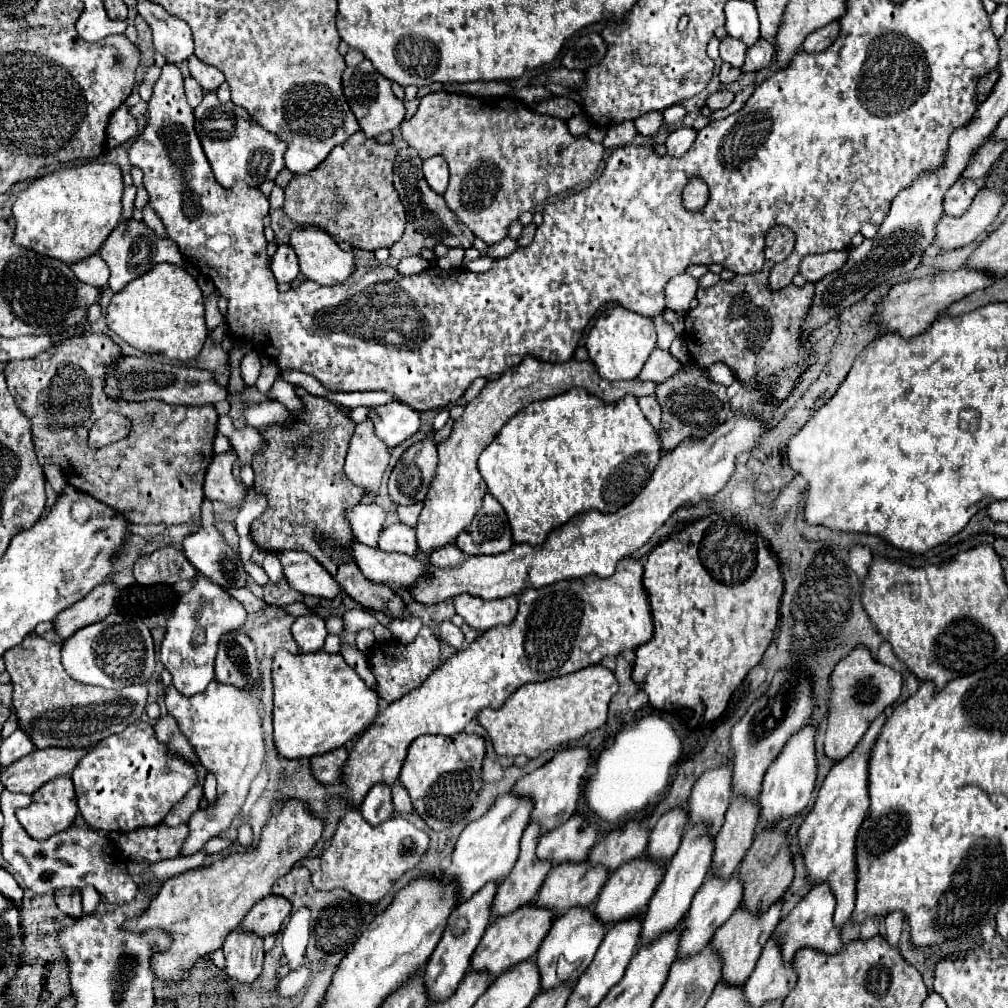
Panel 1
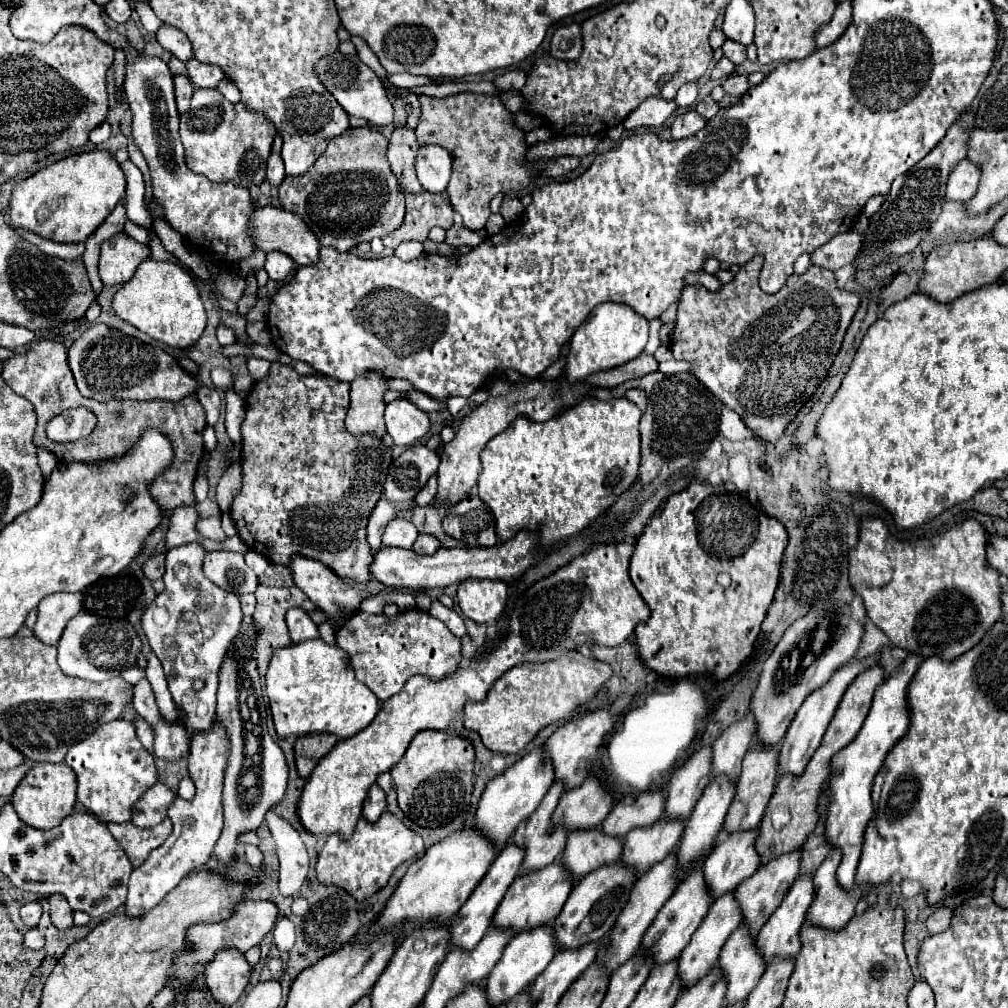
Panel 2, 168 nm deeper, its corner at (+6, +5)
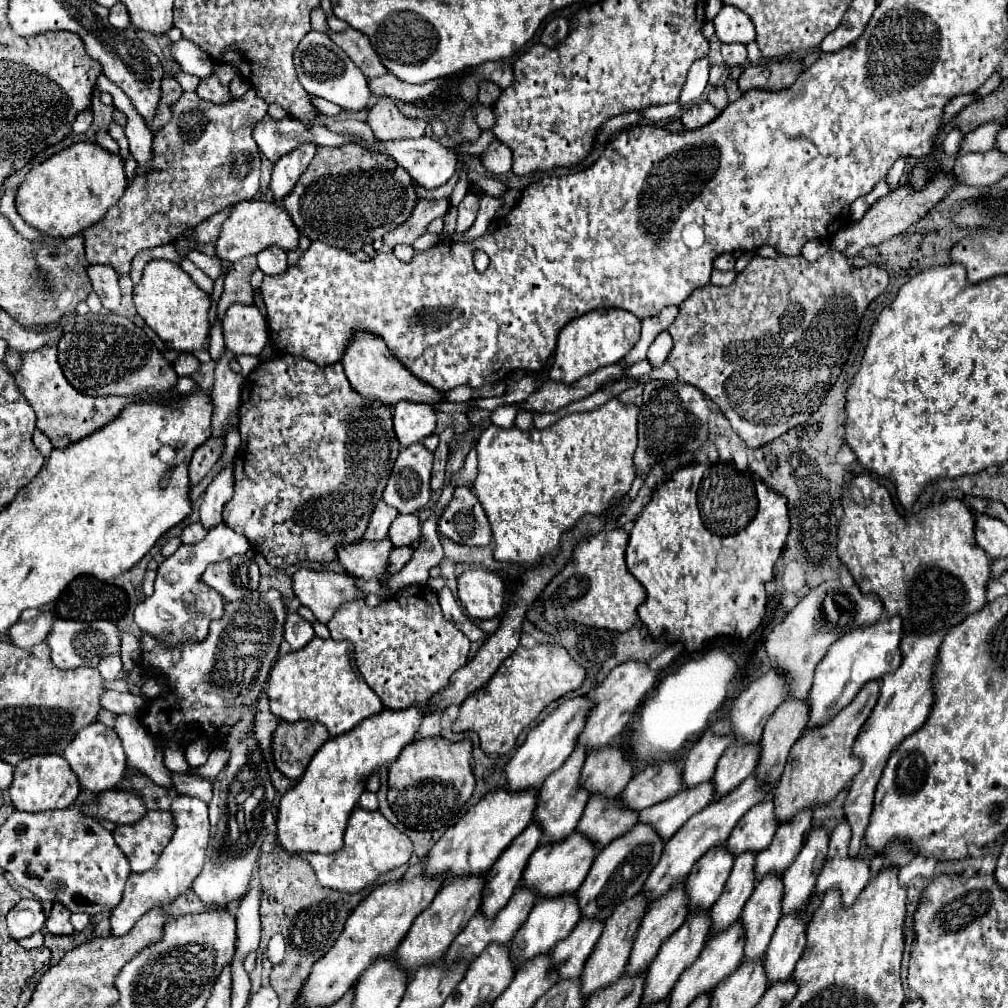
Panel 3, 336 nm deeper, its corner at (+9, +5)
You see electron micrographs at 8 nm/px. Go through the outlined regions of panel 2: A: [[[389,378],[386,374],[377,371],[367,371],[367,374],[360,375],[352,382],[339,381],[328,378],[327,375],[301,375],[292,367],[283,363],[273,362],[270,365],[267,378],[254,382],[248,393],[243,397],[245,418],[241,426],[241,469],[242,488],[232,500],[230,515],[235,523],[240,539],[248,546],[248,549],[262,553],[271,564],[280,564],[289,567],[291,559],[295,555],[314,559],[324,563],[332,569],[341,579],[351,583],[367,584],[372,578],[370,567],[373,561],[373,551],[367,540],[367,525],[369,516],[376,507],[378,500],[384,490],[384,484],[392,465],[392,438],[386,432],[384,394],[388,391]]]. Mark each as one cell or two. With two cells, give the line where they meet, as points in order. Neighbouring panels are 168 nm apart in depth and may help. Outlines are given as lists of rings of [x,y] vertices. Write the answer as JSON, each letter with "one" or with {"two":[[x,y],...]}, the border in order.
{"A":{"two":[[350,384],[345,427],[358,436],[376,434],[389,445]]}}

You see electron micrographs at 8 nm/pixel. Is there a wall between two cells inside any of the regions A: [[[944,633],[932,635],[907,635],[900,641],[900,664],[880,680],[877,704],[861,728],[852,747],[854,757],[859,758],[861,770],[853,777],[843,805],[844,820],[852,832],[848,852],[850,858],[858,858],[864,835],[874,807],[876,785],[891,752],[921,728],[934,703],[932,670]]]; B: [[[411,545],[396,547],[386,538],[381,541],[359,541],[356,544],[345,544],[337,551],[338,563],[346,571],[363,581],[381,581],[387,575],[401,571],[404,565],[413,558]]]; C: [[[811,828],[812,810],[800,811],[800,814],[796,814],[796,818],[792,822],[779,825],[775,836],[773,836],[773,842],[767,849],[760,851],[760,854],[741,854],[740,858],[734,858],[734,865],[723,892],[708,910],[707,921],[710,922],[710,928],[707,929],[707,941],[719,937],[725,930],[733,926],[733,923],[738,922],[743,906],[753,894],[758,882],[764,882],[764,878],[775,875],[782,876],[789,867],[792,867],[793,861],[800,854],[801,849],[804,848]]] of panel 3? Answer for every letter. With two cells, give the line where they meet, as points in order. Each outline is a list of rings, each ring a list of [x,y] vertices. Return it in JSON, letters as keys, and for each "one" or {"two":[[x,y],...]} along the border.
{"A":"one","B":{"two":[[396,548],[389,555],[387,574]]},"C":{"two":[[756,854],[753,863],[753,876],[758,881]]}}

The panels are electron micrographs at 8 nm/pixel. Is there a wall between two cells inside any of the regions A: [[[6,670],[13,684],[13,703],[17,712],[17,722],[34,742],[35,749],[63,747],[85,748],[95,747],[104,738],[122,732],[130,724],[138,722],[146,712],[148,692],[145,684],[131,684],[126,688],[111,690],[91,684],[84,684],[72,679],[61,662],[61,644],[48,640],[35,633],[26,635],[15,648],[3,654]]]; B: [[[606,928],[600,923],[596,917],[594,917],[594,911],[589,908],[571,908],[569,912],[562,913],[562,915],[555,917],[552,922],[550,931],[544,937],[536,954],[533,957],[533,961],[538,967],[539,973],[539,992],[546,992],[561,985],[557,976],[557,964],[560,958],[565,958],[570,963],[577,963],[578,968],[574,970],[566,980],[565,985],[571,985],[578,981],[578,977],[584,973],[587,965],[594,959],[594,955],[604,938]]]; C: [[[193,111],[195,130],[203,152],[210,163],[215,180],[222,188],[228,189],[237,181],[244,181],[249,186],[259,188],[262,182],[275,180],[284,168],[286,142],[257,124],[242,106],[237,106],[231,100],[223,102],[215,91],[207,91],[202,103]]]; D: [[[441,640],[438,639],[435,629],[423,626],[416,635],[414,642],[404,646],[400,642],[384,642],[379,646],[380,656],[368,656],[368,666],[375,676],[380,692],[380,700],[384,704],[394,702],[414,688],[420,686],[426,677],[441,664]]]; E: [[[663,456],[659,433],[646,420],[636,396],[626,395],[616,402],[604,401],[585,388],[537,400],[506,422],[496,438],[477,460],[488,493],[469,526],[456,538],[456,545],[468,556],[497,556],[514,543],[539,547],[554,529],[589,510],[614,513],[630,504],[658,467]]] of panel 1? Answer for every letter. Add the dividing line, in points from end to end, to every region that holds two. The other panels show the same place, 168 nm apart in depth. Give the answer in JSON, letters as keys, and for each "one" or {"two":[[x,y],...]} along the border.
{"A":"one","B":"one","C":"one","D":"one","E":{"two":[[488,493],[505,512],[514,542]]}}

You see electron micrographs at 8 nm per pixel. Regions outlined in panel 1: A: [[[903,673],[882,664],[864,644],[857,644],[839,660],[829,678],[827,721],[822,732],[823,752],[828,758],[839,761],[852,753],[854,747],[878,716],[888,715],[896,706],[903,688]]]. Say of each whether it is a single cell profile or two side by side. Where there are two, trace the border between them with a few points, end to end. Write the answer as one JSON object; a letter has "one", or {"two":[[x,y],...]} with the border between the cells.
{"A":"one"}

